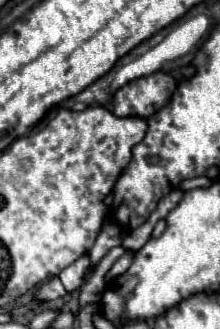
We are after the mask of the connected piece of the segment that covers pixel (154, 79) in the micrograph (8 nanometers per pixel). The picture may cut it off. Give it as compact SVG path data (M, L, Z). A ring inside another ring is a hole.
M153 72L149 76L141 76L115 92L111 112L117 118L147 120L167 104L175 86L177 80L167 72Z

